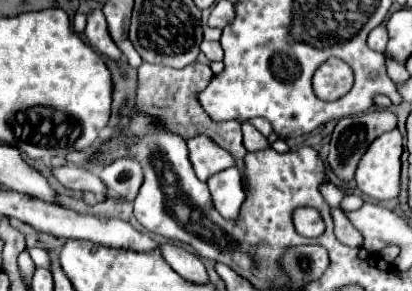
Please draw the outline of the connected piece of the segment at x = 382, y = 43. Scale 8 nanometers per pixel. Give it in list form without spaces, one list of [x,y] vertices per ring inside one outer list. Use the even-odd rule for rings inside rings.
[[[379,25],[369,33],[369,47],[373,51],[379,51],[379,53],[383,53],[387,49],[387,29],[385,29],[385,25]]]

